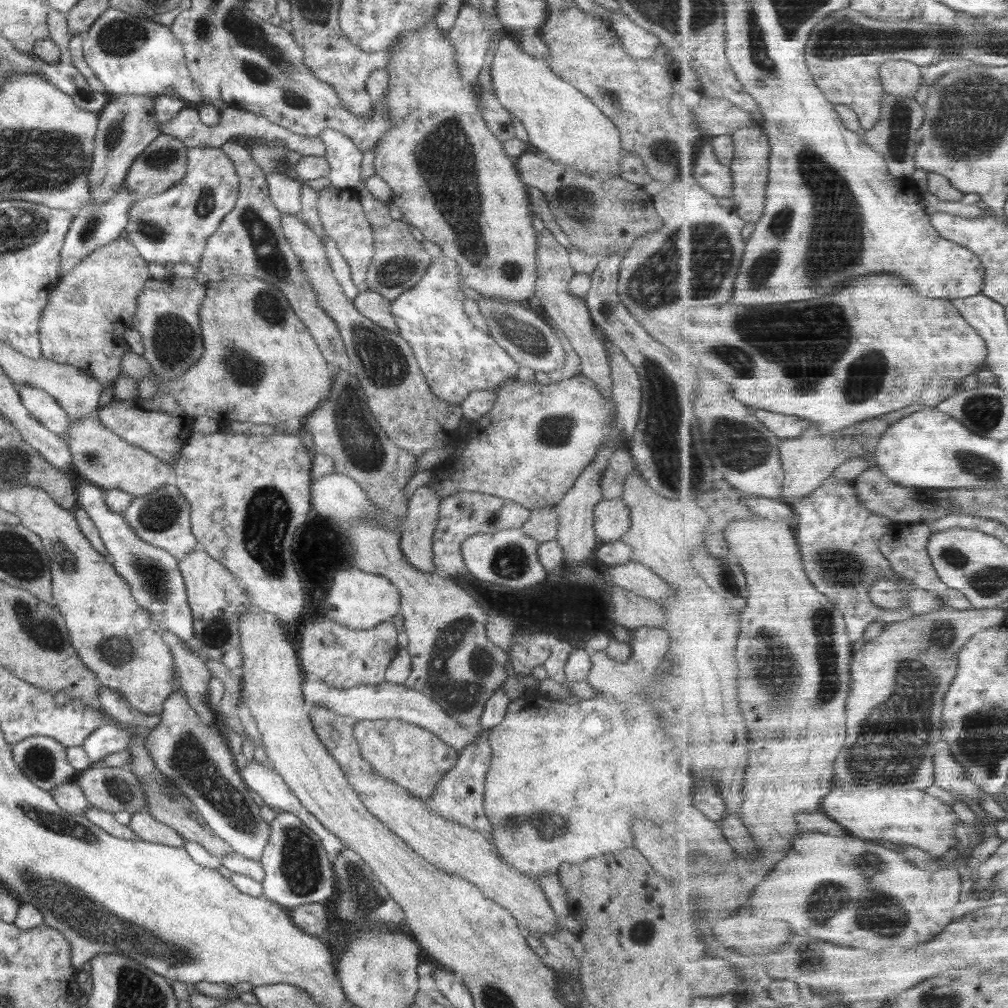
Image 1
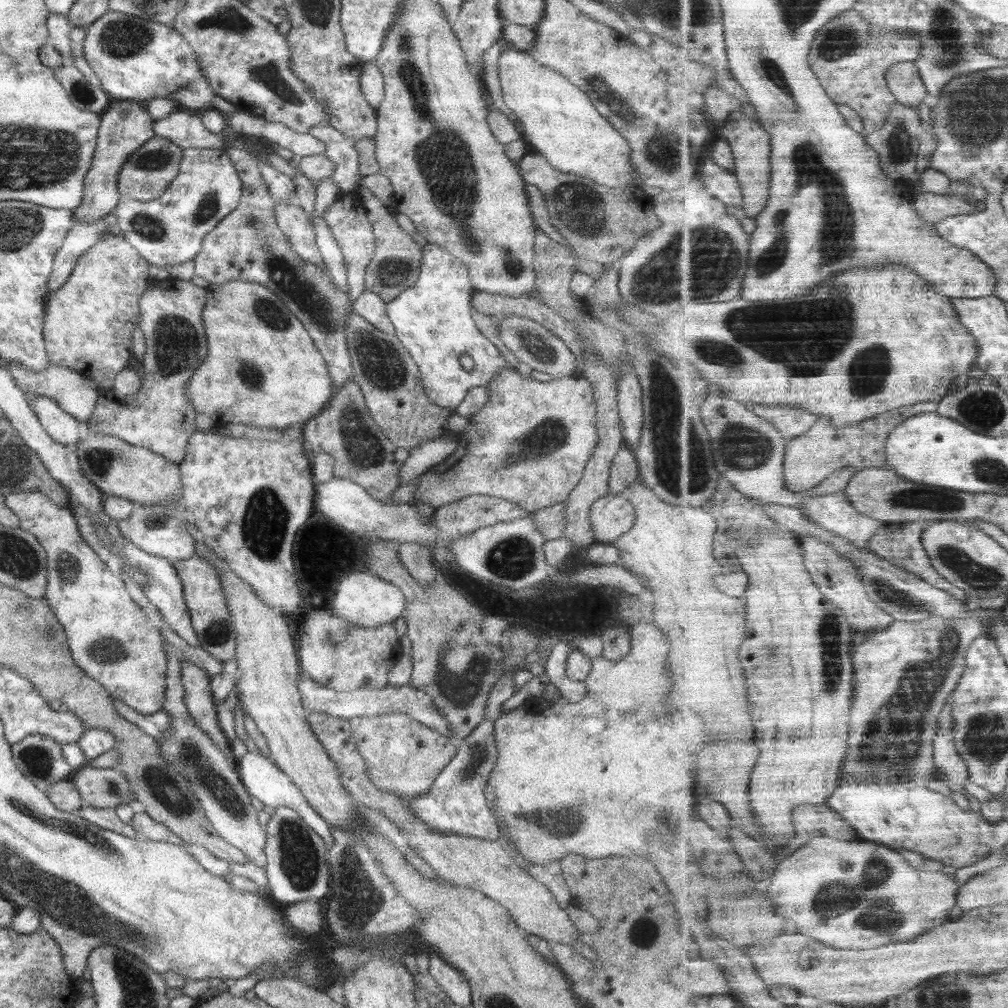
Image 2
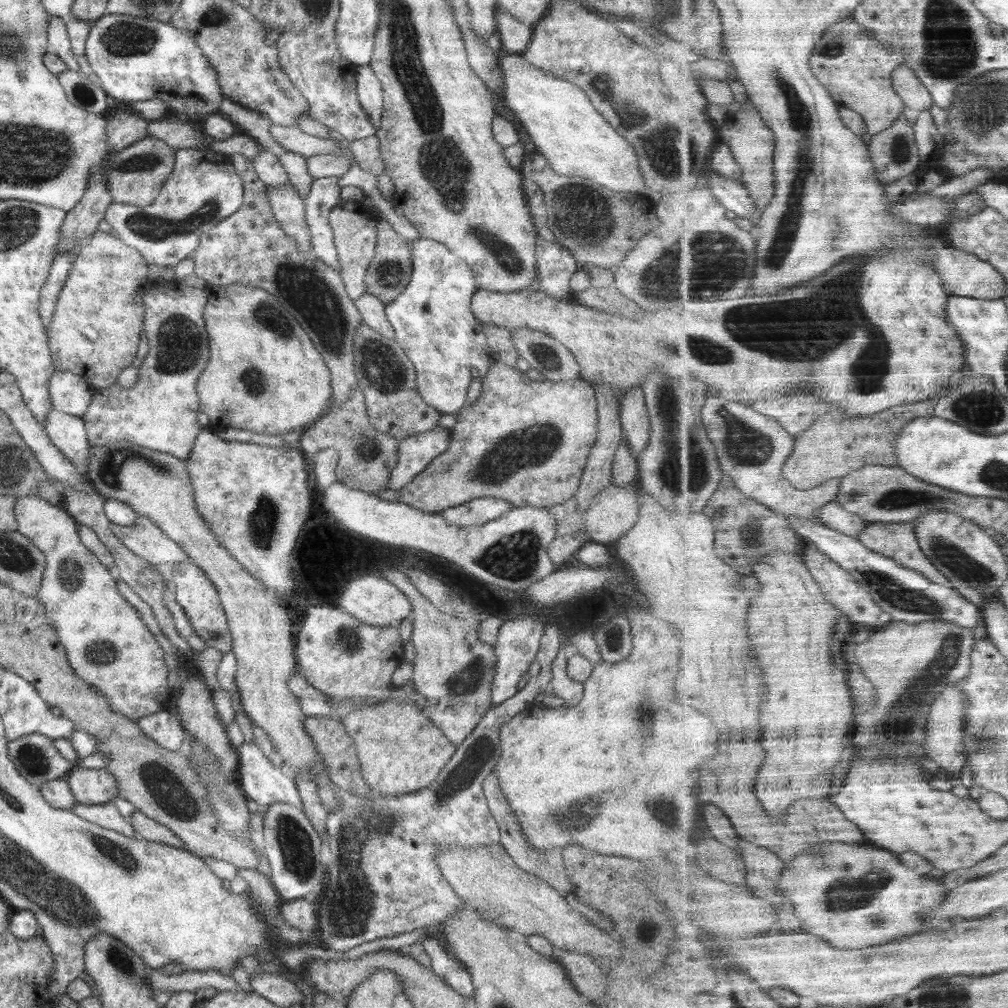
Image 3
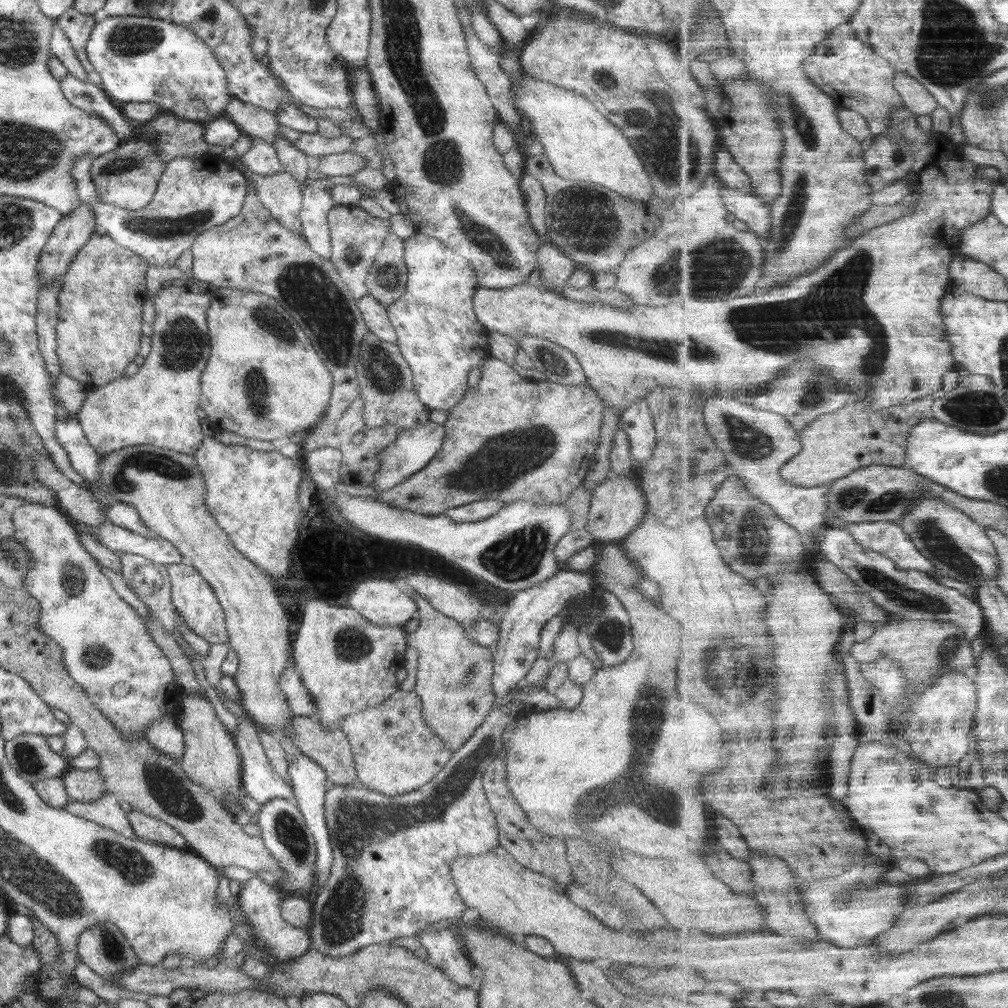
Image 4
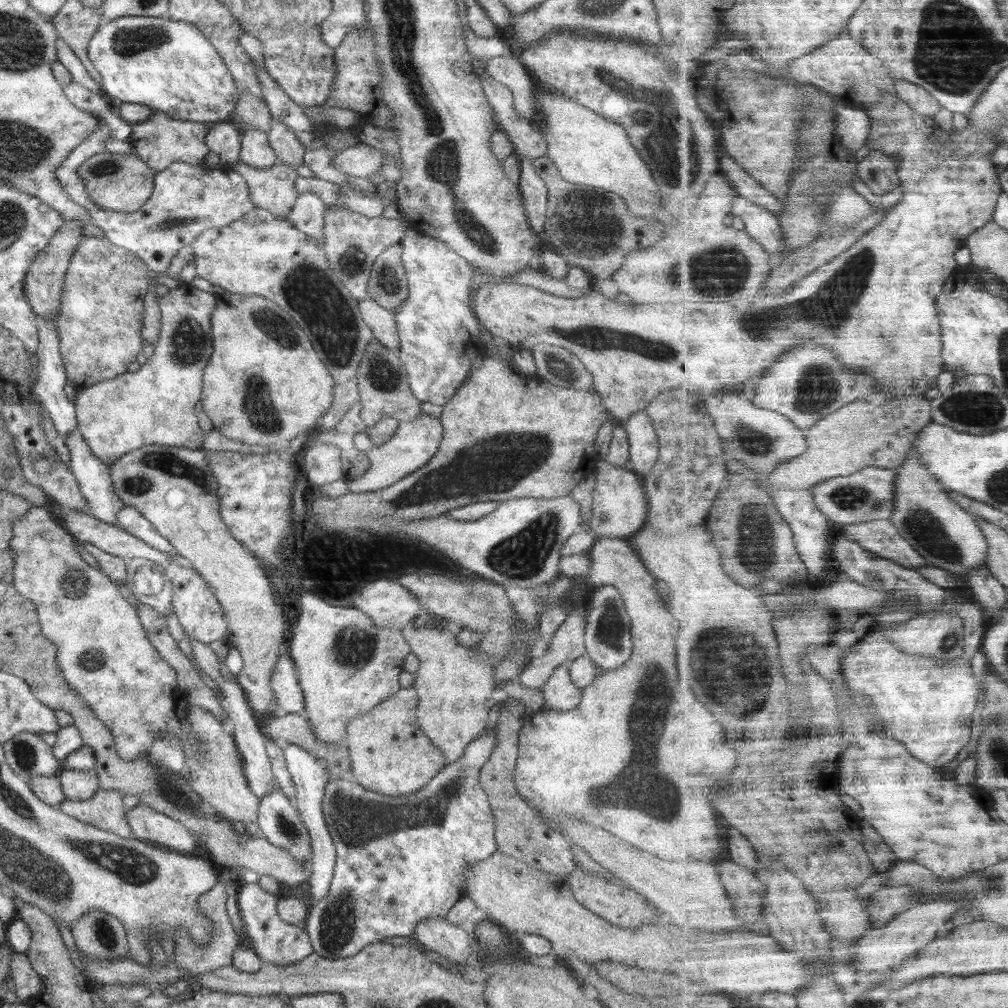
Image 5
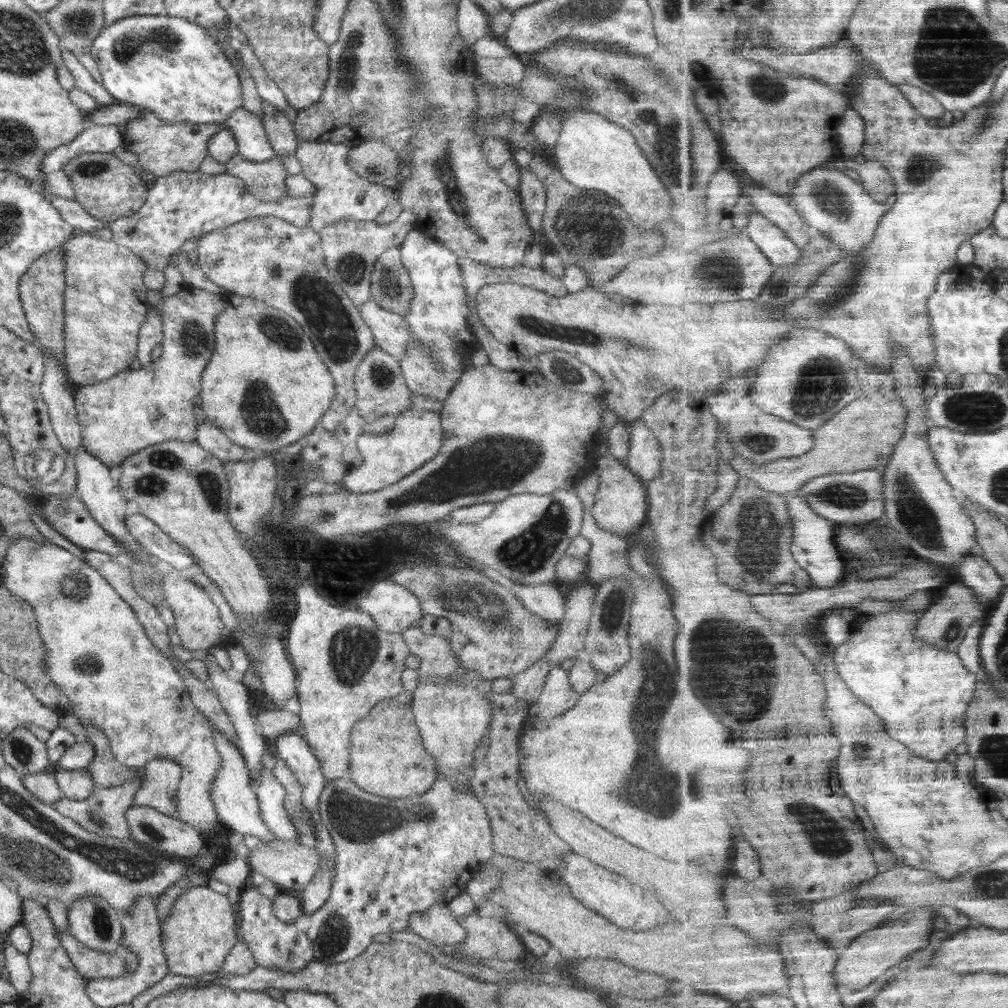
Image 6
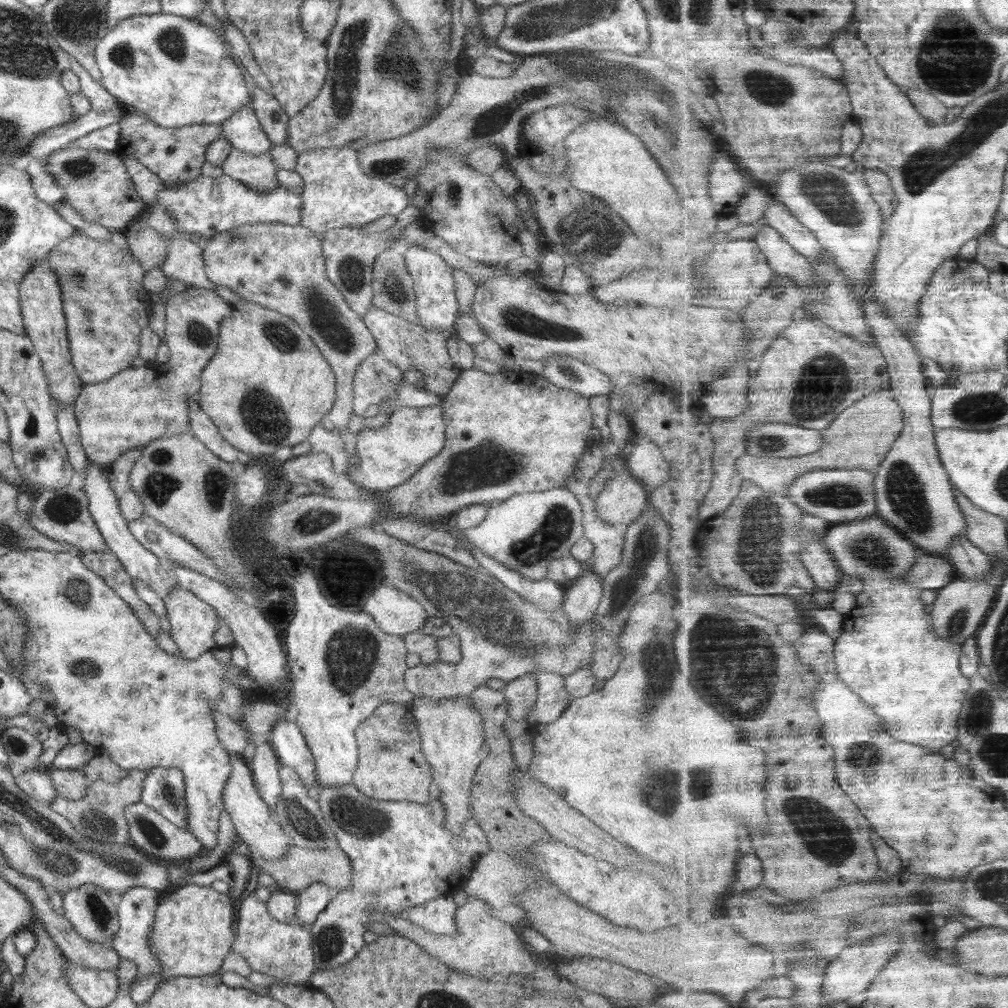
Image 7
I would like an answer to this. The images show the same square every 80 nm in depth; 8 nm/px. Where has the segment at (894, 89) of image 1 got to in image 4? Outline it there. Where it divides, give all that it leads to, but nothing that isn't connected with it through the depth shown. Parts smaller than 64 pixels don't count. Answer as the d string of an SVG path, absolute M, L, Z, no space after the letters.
M898 72L895 86L905 100L905 104L918 115L932 114L941 107L939 100L922 84L907 72Z

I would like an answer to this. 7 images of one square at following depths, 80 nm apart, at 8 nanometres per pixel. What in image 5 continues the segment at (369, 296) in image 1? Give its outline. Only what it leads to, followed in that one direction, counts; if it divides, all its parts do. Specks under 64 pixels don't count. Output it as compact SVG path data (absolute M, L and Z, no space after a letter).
M369 297L359 301L362 320L371 328L378 342L390 350L399 349L399 334L393 312L380 306Z

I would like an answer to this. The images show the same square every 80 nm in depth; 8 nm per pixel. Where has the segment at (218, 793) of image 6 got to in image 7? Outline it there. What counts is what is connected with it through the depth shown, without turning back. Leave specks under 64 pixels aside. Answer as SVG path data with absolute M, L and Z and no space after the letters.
M227 752L232 765L230 776L223 786L223 803L230 813L231 822L238 832L237 840L244 842L250 847L250 858L254 864L262 861L278 861L286 849L292 844L291 840L282 831L279 823L269 813L267 804L262 800L255 787L253 772L242 755Z

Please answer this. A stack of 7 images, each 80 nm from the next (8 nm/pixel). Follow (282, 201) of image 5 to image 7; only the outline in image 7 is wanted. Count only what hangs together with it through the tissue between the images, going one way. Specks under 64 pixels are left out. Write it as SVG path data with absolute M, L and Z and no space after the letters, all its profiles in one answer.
M232 147L230 154L221 166L223 174L238 179L252 191L267 193L278 185L276 178L277 165L270 153L248 154Z

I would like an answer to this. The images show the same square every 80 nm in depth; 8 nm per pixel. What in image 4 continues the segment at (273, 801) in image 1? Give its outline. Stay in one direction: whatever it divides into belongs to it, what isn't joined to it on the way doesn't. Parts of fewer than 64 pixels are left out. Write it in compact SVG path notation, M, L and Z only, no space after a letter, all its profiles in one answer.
M244 710L244 713L246 714L247 719L237 722L237 734L234 737L241 758L241 779L243 789L259 805L266 804L271 798L288 799L294 802L294 793L288 777L282 778L279 774L276 774L276 771L272 768L262 743L258 738L257 730L254 725L252 725L252 720L248 717L246 710Z

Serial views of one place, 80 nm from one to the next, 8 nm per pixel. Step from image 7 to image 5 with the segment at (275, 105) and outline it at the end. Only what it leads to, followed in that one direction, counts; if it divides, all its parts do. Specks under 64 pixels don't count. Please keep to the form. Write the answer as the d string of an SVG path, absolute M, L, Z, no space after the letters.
M272 117L269 131L267 140L275 152L278 162L287 164L295 169L303 164L305 148L302 143L296 140L293 130L290 130L277 118Z

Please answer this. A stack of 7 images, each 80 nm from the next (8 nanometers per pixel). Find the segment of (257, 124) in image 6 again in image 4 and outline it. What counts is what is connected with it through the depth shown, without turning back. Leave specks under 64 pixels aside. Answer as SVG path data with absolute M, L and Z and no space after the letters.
M252 139L251 148L241 155L241 161L260 176L270 176L285 170L272 144L262 140Z

